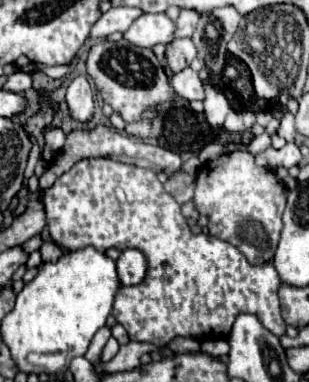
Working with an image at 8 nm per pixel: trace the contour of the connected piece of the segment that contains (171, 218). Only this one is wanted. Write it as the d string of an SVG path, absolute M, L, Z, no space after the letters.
M90 157L90 159L82 159L82 161L74 163L70 171L66 171L64 175L60 175L52 187L44 189L40 201L42 201L42 205L44 205L46 223L48 223L48 227L50 227L50 237L52 237L60 247L70 249L70 251L82 249L82 247L88 247L88 245L96 247L98 251L106 251L106 249L110 249L110 247L116 247L116 249L136 247L136 249L140 249L140 251L146 255L146 259L148 259L146 279L144 279L140 285L136 285L136 287L122 287L122 289L120 289L120 297L116 297L116 301L114 301L114 311L112 311L114 317L116 317L116 321L126 329L126 333L128 333L128 337L130 337L132 341L146 341L146 343L152 343L152 345L156 345L156 347L164 347L164 345L166 345L168 341L172 341L176 335L194 337L194 339L198 339L198 337L208 337L208 335L222 335L222 337L226 337L228 331L230 331L230 327L232 327L232 323L234 323L234 319L236 319L236 315L238 315L238 313L244 313L244 311L260 315L260 321L264 323L264 327L268 327L274 335L278 335L278 337L284 335L286 323L284 323L284 319L282 319L282 315L280 315L280 303L278 303L278 295L276 295L276 291L278 291L278 287L280 287L282 281L280 281L280 275L278 275L278 271L274 269L274 265L272 265L272 263L252 265L252 263L248 263L248 259L244 259L244 255L242 255L234 245L230 245L228 241L222 241L222 239L212 237L212 235L194 235L194 233L190 231L190 227L188 227L184 215L180 213L180 205L174 201L174 197L172 197L170 193L164 191L162 183L158 181L158 177L156 177L156 173L154 173L152 169L134 167L134 165L118 163L118 161L112 161L112 159L92 159L92 157Z

